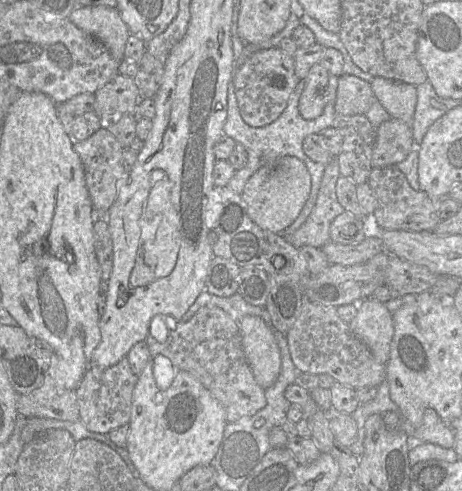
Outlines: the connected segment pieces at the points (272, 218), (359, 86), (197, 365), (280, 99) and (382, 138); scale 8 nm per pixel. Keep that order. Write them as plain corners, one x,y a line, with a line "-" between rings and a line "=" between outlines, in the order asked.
284,156
262,165
247,181
241,193
247,213
260,228
282,233
299,216
311,191
311,176
306,165
296,157
=
347,74
339,77
333,100
338,116
365,115
374,99
369,82
=
200,308
190,320
179,321
177,327
169,331
166,341
159,344
162,347
158,355
168,358
176,370
185,370
196,376
218,399
226,411
228,423
234,423
243,417
252,416
266,406
265,389
257,383
243,351
239,321
231,318
221,308
=
279,47
253,53
233,77
235,95
243,121
251,127
264,127
275,121
286,108
299,81
295,74
293,57
=
391,118
376,128
376,140
373,146
371,165
382,168
397,165
415,149
411,123

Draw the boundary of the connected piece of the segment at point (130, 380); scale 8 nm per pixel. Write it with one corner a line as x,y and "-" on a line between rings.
124,357
109,368
90,366
75,390
80,420
91,432
108,434
111,430
128,424
131,417
132,399
138,381

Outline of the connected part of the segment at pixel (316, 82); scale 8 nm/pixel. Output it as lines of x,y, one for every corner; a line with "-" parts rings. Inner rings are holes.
319,63
314,64
303,80
305,88
299,99
299,112
305,120
319,117
328,103
330,73

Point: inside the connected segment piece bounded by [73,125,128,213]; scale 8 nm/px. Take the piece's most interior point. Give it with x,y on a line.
100,154

